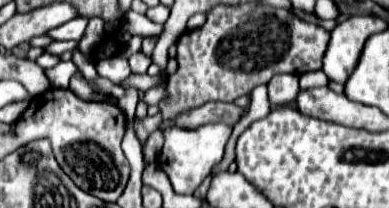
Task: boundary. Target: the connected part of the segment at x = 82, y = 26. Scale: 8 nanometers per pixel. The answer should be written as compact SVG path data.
M76 17L56 29L52 29L52 35L56 41L68 41L68 39L74 39L74 41L80 41L84 37L84 31L88 27L88 17Z

